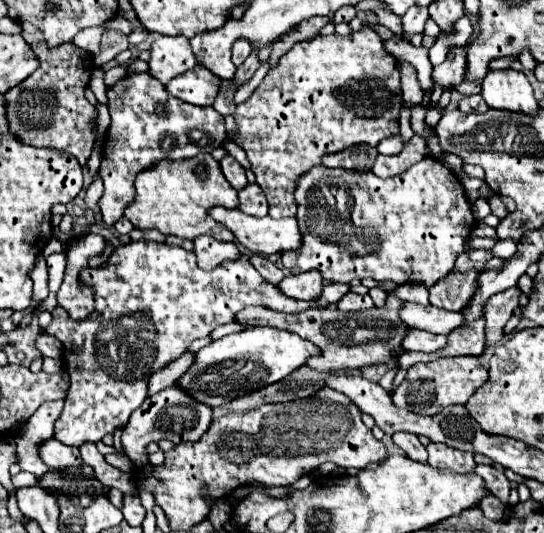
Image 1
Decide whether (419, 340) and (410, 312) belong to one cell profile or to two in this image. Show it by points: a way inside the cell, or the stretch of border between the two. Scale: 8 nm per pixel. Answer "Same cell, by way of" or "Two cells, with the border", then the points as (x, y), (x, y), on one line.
Two cells, with the border (408, 328), (422, 329), (425, 331), (430, 331), (434, 334), (441, 334), (447, 336)

